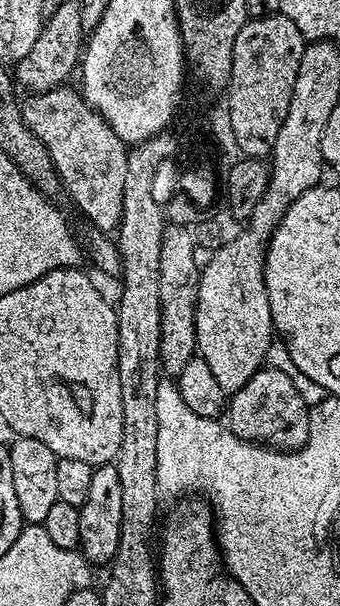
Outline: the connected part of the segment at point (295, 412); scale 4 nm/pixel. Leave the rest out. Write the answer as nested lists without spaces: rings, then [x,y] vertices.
[[[263,366],[236,394],[229,396],[228,426],[241,439],[249,439],[275,449],[297,449],[308,441],[310,407],[306,405],[290,377],[276,368]]]

